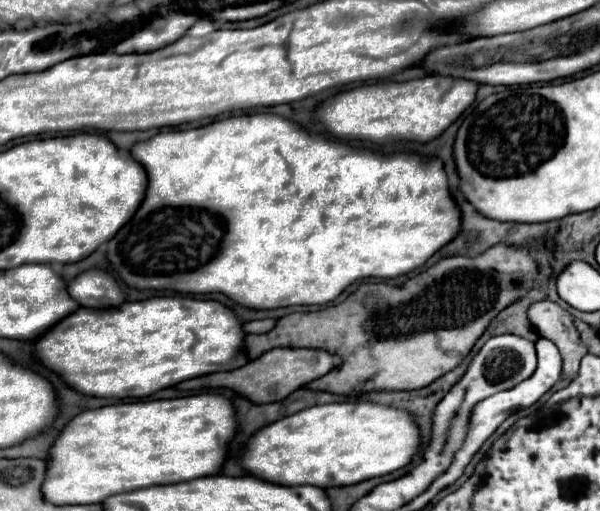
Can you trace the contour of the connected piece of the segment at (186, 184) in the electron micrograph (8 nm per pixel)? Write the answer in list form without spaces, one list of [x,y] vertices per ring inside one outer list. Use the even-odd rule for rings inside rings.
[[[255,113],[255,115],[229,117],[189,131],[165,131],[151,137],[149,141],[135,143],[129,153],[147,171],[149,185],[141,207],[131,217],[131,221],[125,223],[121,231],[117,231],[117,235],[107,243],[105,255],[115,273],[121,277],[121,281],[135,289],[171,289],[177,293],[223,293],[237,305],[257,311],[279,309],[289,305],[325,305],[337,299],[351,283],[359,279],[367,277],[393,279],[425,265],[425,261],[443,245],[447,245],[461,229],[461,215],[455,201],[449,195],[447,175],[441,161],[437,159],[425,161],[415,155],[385,157],[365,149],[355,151],[347,143],[307,133],[297,123],[283,119],[279,115]]]

